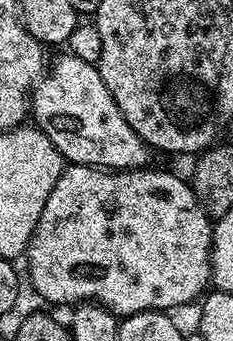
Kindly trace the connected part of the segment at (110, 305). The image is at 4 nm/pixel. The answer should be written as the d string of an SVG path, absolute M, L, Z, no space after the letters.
M82 163L67 166L56 181L48 201L43 205L30 242L24 252L26 271L30 274L30 283L42 299L50 303L70 303L82 305L93 301L119 317L135 315L141 311L170 309L178 307L194 298L209 282L210 278L210 240L212 238L212 221L196 201L193 186L170 171L150 171L151 169L107 169L104 167L86 167Z

